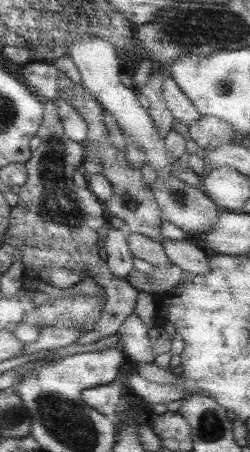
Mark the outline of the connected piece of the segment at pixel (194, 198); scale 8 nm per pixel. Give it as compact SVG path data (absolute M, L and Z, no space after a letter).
M172 175L168 178L157 177L157 181L151 185L150 189L154 192L155 200L161 210L163 223L174 224L189 235L209 232L215 227L220 209L201 188L185 184L175 175Z

